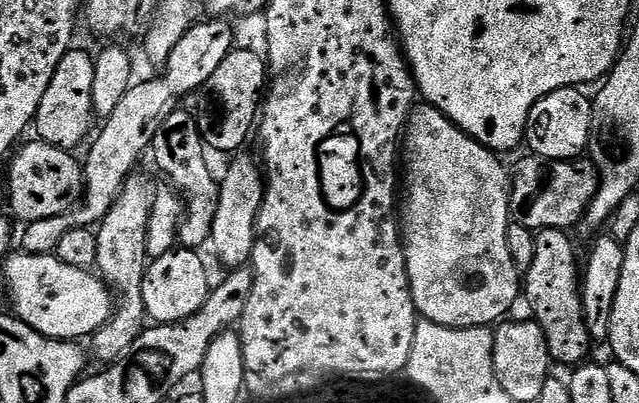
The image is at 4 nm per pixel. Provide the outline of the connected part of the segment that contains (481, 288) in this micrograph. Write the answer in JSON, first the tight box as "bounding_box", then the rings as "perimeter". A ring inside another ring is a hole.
{"bounding_box":[402,103,522,329],"perimeter":[[[420,103],[408,114],[408,124],[402,134],[402,181],[408,184],[408,194],[402,197],[402,240],[404,258],[408,268],[408,278],[412,288],[412,301],[416,304],[416,312],[425,321],[433,321],[451,329],[474,329],[492,327],[501,319],[507,318],[515,303],[516,297],[522,293],[522,273],[516,268],[514,259],[510,259],[510,247],[506,247],[506,231],[510,224],[510,181],[506,169],[496,165],[497,154],[486,146],[478,144],[474,138],[466,135],[442,111],[427,103]]]}

